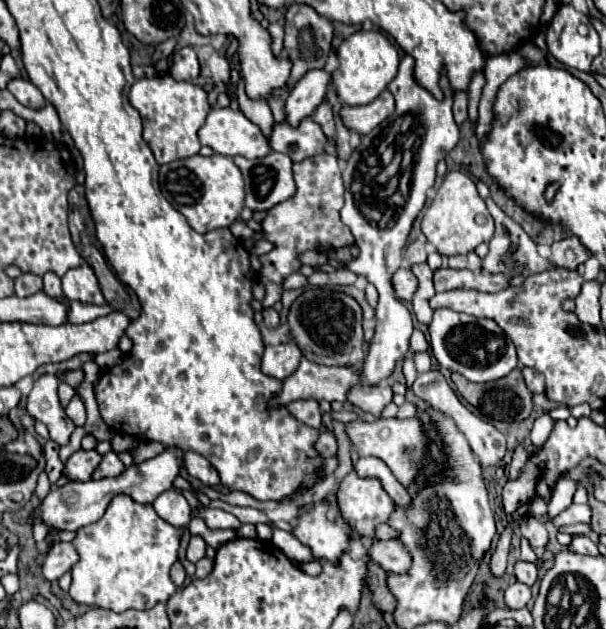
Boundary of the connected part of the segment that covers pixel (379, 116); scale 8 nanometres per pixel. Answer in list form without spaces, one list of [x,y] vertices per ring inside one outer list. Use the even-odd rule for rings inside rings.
[[[386,89],[380,93],[380,97],[368,105],[360,107],[342,107],[342,121],[350,131],[356,131],[360,135],[370,133],[376,125],[380,125],[390,113],[394,111],[394,97]]]

